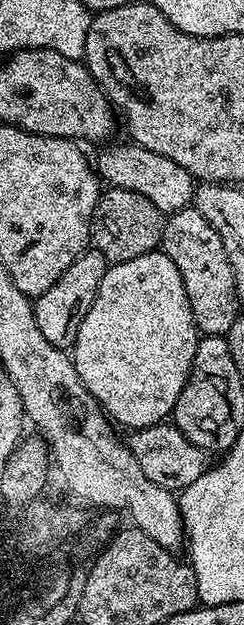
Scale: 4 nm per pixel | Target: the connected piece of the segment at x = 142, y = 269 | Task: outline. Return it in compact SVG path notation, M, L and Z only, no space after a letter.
M158 249L151 253L143 253L143 257L131 257L131 261L106 266L103 281L99 281L99 289L95 293L95 301L91 309L87 309L87 317L83 317L83 325L79 325L79 337L75 337L73 342L71 358L83 385L92 393L101 410L114 424L122 423L123 426L129 427L128 429L154 427L157 423L166 422L173 414L195 361L198 338L197 322L191 311L191 301L187 299L187 289L183 287L183 277L179 277L179 269L175 269L175 261L171 261L171 257L167 257L164 251Z

